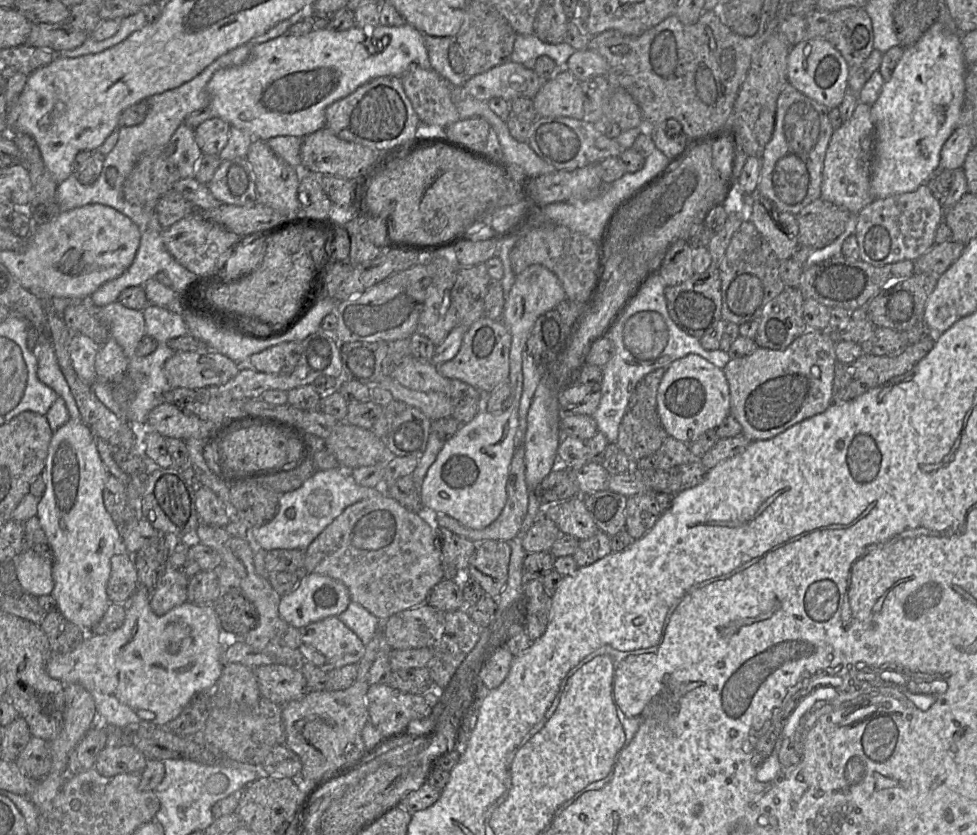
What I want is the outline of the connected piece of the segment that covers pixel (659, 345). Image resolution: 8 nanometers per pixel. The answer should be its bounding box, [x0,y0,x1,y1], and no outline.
[592,264,730,444]

